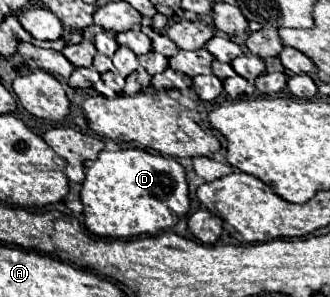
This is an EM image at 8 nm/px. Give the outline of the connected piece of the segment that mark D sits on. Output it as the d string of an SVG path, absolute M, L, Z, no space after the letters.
M103 149L95 161L85 161L81 203L85 227L93 235L111 239L157 235L157 231L173 227L189 211L185 169L173 157L143 149Z

